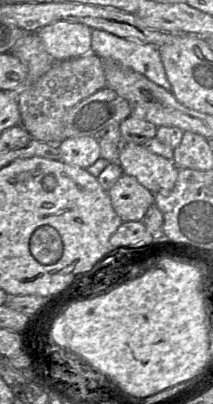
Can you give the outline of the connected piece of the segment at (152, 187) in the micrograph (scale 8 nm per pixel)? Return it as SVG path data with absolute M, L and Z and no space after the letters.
M120 143L118 164L123 173L135 177L152 193L170 192L178 177L178 168L172 160L152 153L142 144Z

